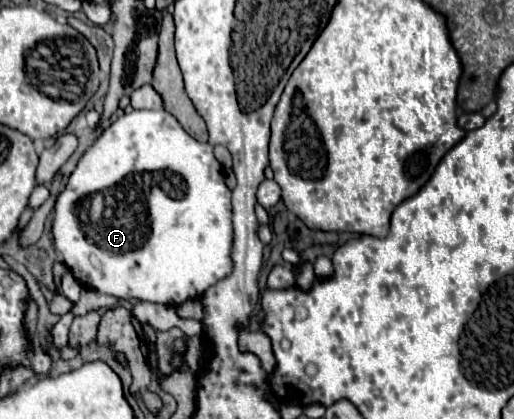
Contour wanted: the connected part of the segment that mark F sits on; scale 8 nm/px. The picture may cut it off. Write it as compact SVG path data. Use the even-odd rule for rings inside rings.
M141 109L141 111L131 111L113 121L101 137L85 151L85 155L79 159L75 171L71 173L65 189L59 193L57 203L55 203L55 219L53 219L53 239L55 247L61 253L63 263L67 269L73 273L73 277L83 283L85 287L91 287L99 293L113 295L119 299L139 299L139 301L149 301L149 303L163 303L163 305L181 305L187 299L201 299L203 293L217 281L225 279L229 271L233 271L233 259L231 259L231 245L233 245L233 225L231 225L231 191L227 189L223 181L223 171L219 161L213 155L213 147L209 143L199 143L195 141L183 127L181 123L167 113L165 109ZM111 189L115 191L115 207L99 207L93 209L93 199Z

